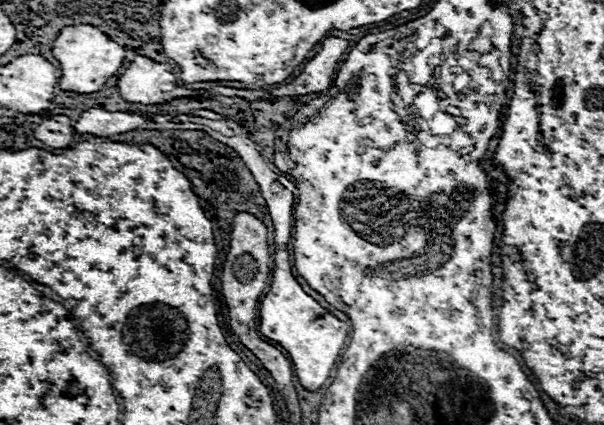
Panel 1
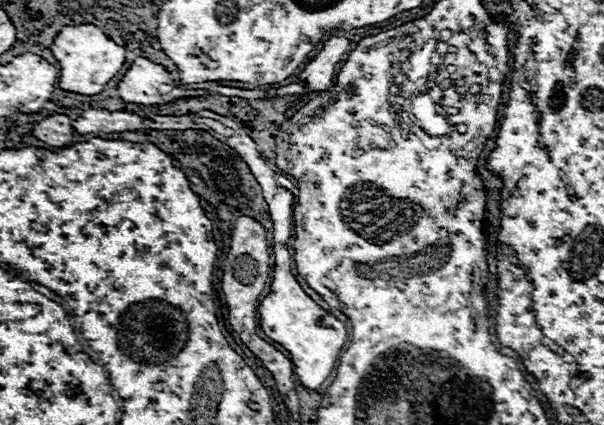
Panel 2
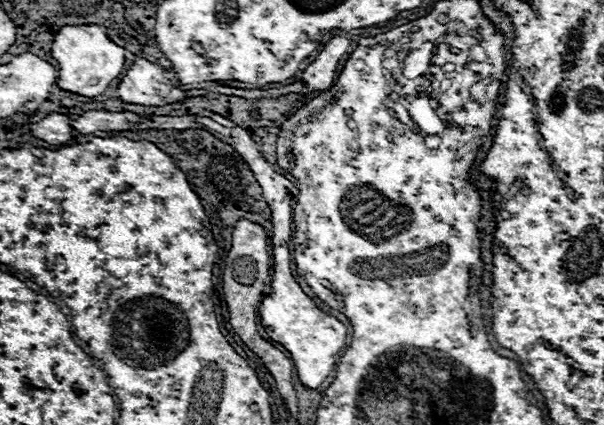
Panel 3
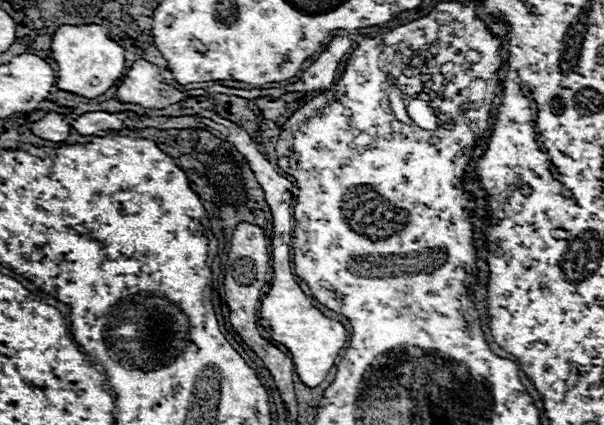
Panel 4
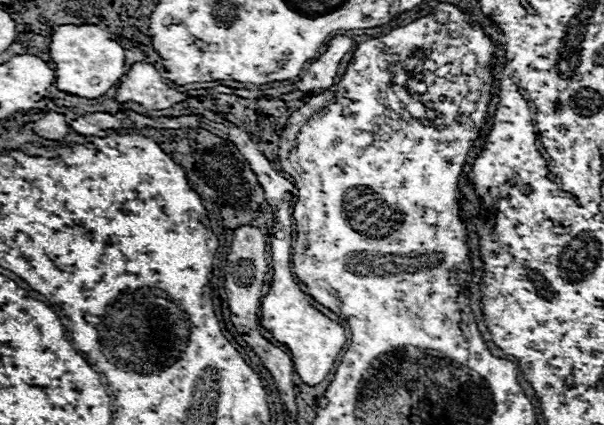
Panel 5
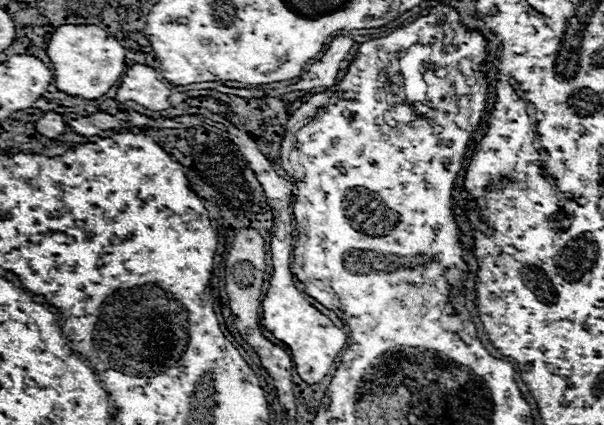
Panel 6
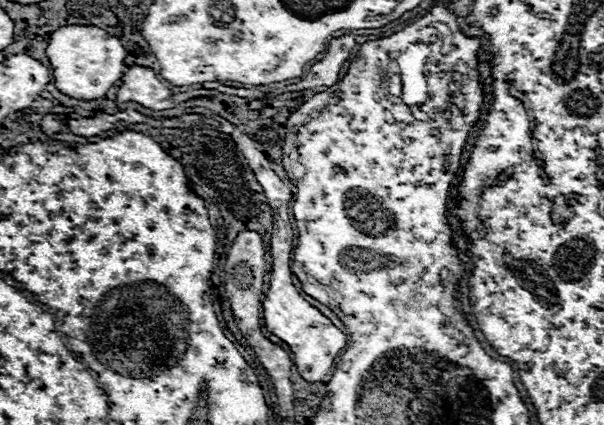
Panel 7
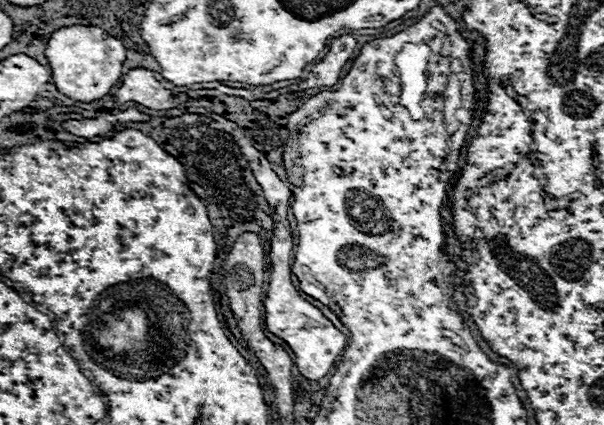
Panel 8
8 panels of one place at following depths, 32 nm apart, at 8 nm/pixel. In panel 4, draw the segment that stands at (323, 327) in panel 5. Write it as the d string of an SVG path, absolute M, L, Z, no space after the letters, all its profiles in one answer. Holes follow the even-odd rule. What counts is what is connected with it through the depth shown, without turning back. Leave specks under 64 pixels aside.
M284 234L282 238L272 238L272 268L280 272L274 272L270 292L262 300L260 324L272 332L272 338L276 342L284 344L290 350L300 380L306 386L314 388L326 378L326 374L334 366L338 352L344 348L346 328L340 322L324 316L318 308L314 308L310 304L310 298L296 284L290 268L290 234Z

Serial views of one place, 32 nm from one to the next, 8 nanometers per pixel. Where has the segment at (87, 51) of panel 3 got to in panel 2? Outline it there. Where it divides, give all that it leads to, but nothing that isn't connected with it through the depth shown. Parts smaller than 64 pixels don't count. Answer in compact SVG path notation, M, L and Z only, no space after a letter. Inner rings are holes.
M80 24L80 26L66 26L58 32L52 44L52 54L60 64L60 80L58 86L68 92L94 96L100 94L106 84L120 72L124 66L124 48L110 40L98 26Z

